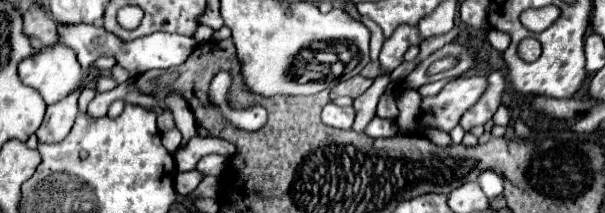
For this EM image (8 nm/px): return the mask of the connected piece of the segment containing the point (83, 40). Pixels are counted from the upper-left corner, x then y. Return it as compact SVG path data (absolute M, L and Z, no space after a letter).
M58 24L58 40L66 46L72 46L72 50L76 52L78 62L80 62L84 72L88 68L88 60L96 60L100 56L112 56L112 58L116 58L118 66L122 66L130 74L130 78L140 76L142 72L150 69L167 70L184 64L186 58L192 54L192 48L196 48L196 40L190 36L156 32L156 34L148 34L144 38L126 42L126 40L118 38L116 34L104 30L102 26L90 26L90 24L74 24L74 26Z

